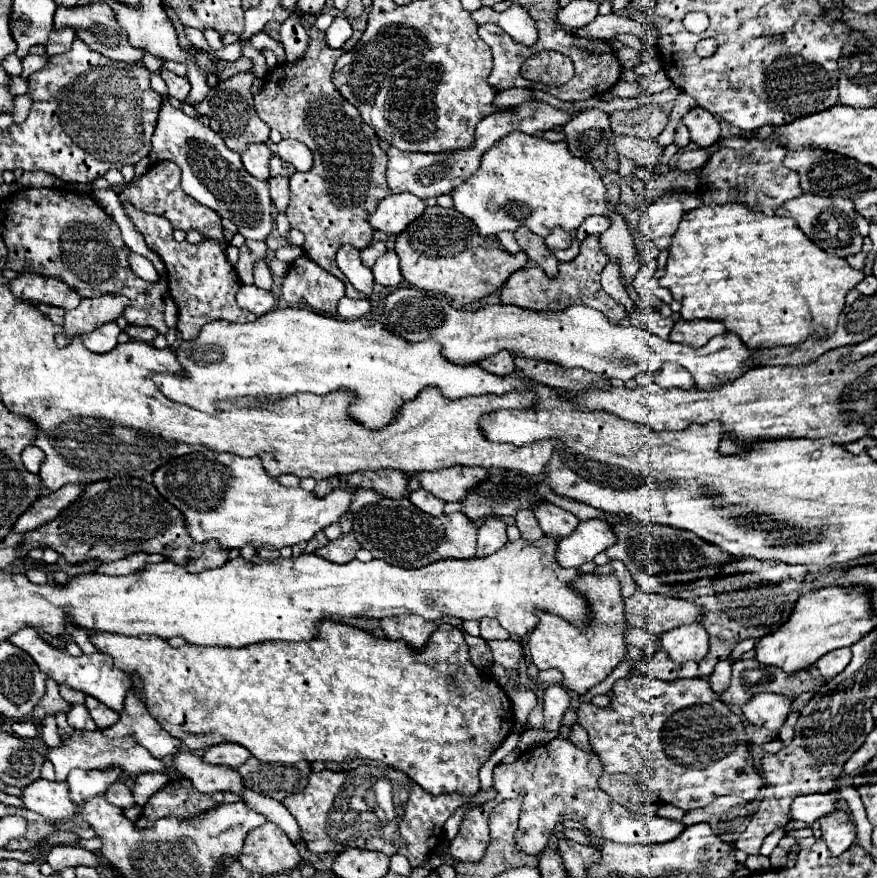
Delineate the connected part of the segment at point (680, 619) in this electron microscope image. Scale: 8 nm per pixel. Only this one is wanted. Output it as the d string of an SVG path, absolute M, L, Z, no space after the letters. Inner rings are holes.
M640 588L630 598L624 598L624 612L630 626L644 628L652 636L660 636L670 628L692 624L702 618L700 608L688 600L646 594L640 592Z

